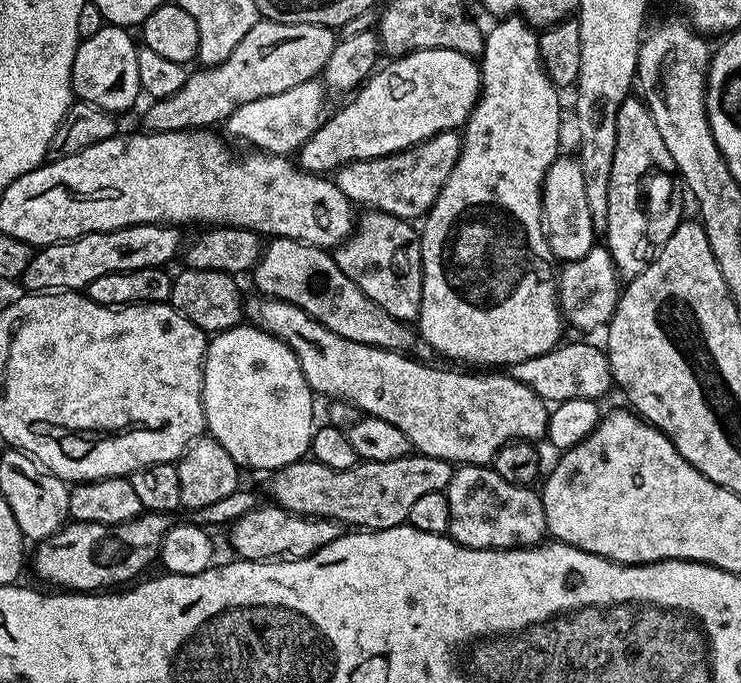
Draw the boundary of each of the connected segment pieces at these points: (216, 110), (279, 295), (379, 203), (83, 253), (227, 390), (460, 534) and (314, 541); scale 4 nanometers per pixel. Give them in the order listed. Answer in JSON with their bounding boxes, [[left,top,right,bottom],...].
[[143,18,337,132],[250,236,418,354],[334,131,461,222],[22,224,182,292],[202,326,310,474],[447,464,548,548],[227,506,342,560]]

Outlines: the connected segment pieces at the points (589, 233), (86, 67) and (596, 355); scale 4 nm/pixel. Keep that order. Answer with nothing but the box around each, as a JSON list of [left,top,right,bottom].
[[544,154,598,262],[72,26,141,114],[510,342,614,406]]

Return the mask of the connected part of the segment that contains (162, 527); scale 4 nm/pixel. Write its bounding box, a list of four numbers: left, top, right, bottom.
[30,512,173,594]

